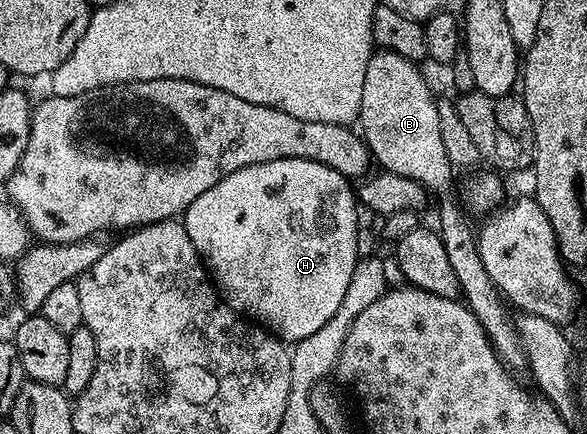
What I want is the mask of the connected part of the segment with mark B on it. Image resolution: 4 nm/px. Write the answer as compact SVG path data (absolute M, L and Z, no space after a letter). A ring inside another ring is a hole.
M388 49L373 52L370 63L366 63L366 80L362 83L359 132L372 152L373 162L381 170L402 175L406 179L414 179L424 186L425 190L432 192L433 189L440 196L438 232L446 247L450 267L454 267L454 275L458 275L462 300L476 316L478 323L482 323L501 361L513 371L527 370L528 360L516 330L513 314L508 314L509 306L500 296L490 275L486 275L486 267L482 267L474 225L472 229L471 223L468 222L469 214L458 204L457 194L455 197L448 190L452 185L454 168L442 145L441 132L438 131L437 98L432 95L427 79L420 74L420 68L417 62L408 61Z

